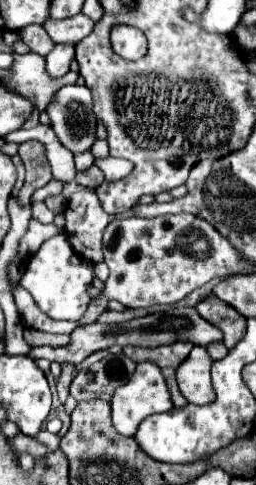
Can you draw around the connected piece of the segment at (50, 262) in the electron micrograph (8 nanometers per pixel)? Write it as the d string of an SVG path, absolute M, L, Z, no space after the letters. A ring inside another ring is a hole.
M55 235L49 241L45 241L33 257L29 257L25 265L25 275L21 279L21 287L29 289L39 309L49 317L79 321L91 303L89 287L93 285L93 279L95 279L93 267L87 267L85 263L77 263L77 261L73 263L73 249L67 237Z

